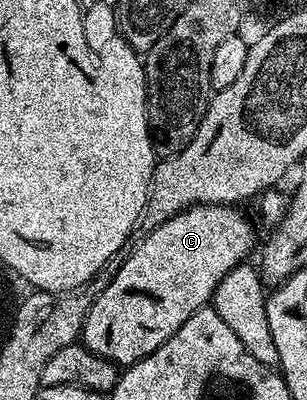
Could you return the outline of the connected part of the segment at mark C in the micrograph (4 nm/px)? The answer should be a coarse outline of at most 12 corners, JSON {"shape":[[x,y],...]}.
{"shape":[[194,205],[147,231],[82,345],[127,368],[213,301],[256,234]]}

